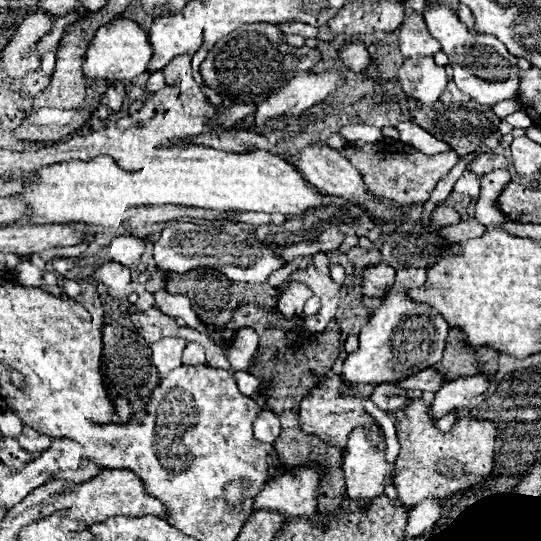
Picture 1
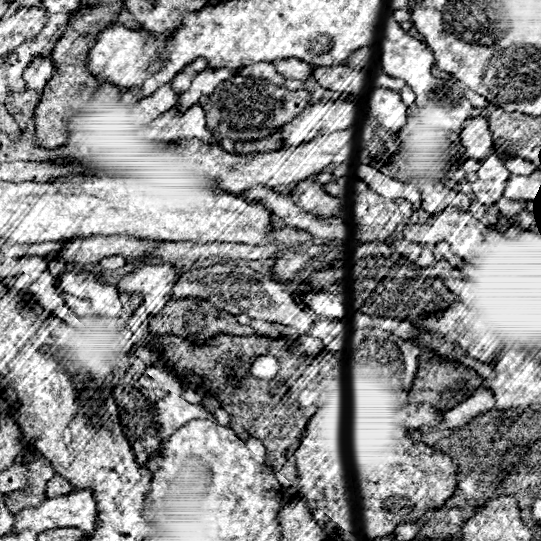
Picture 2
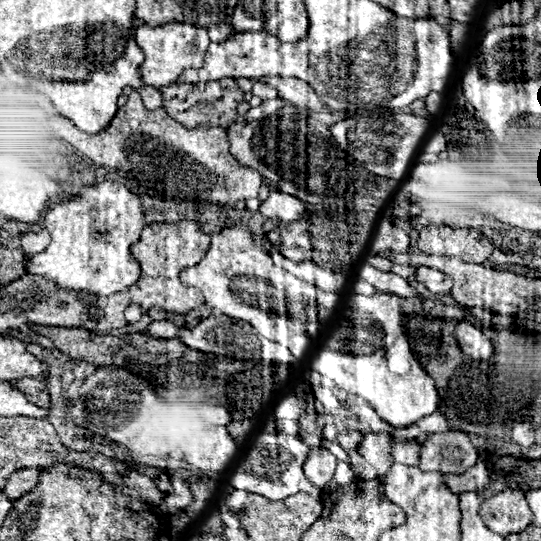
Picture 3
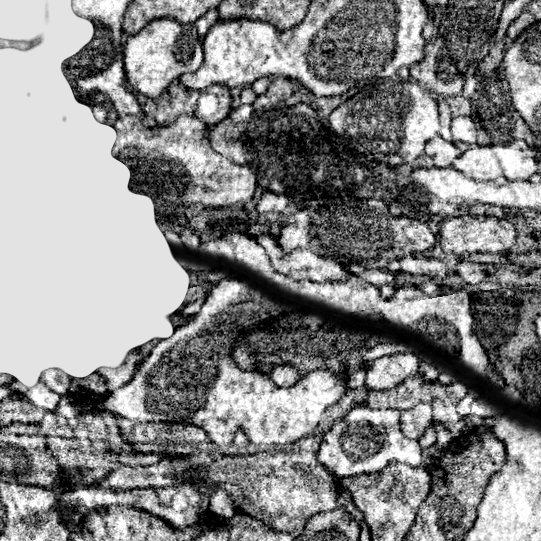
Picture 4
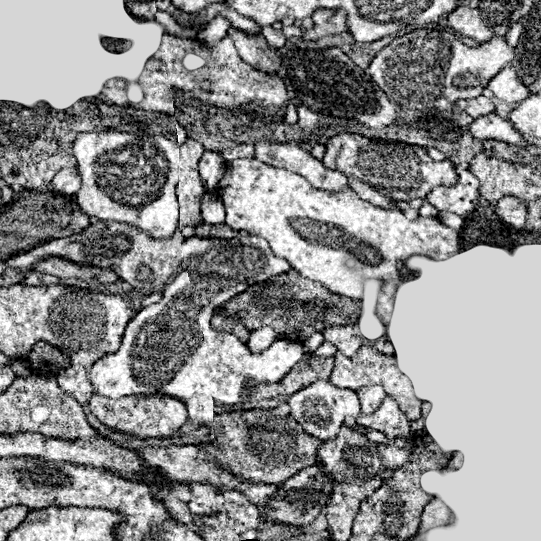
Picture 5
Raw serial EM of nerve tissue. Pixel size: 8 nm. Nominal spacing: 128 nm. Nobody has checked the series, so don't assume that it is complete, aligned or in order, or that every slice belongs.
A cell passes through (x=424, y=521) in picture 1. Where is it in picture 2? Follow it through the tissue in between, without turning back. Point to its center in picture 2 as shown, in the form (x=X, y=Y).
(x=406, y=534)

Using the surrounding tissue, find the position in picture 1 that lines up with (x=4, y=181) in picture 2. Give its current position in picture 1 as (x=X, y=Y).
(x=8, y=166)

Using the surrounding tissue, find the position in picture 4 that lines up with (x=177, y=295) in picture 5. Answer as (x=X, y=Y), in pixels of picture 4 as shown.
(x=201, y=310)

